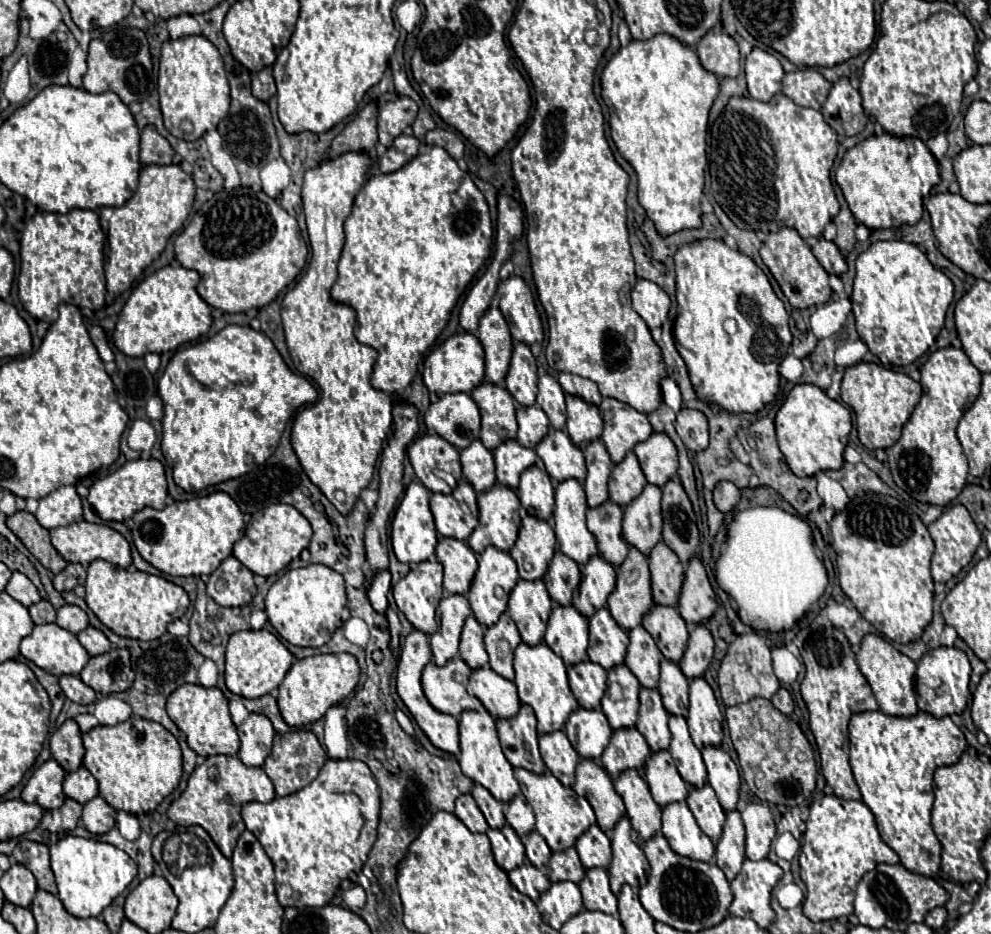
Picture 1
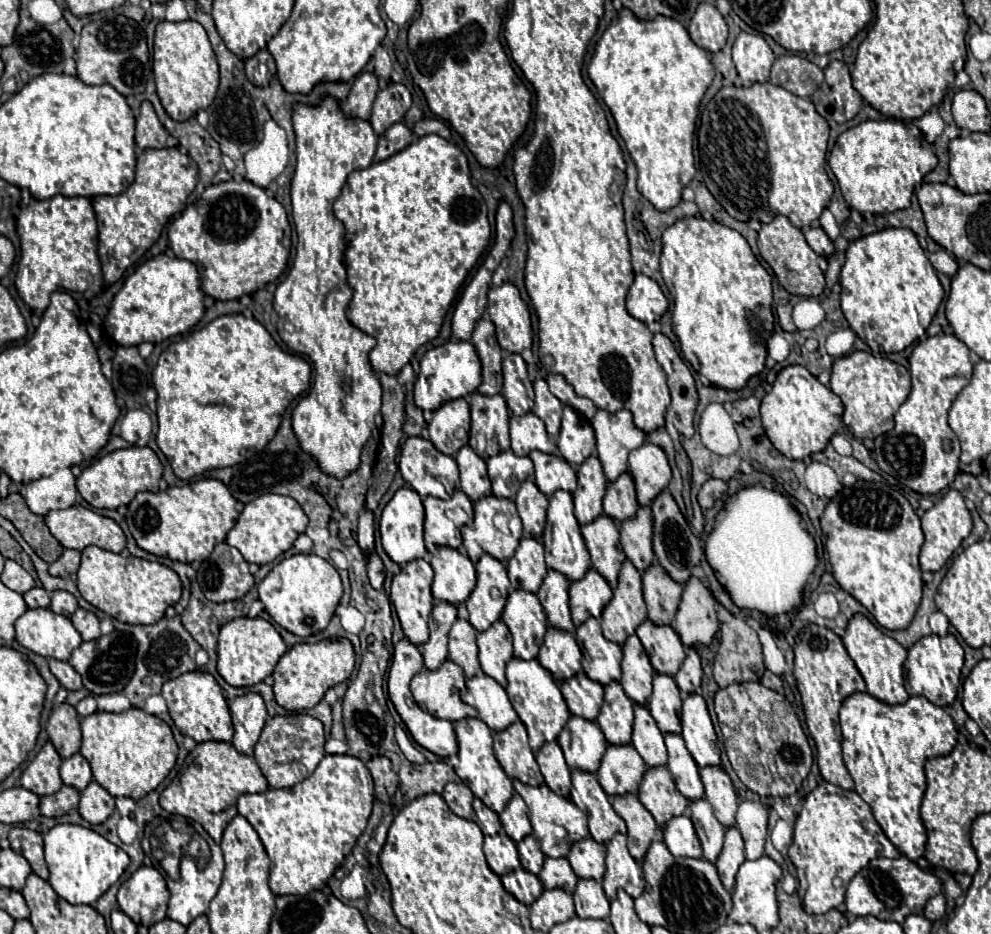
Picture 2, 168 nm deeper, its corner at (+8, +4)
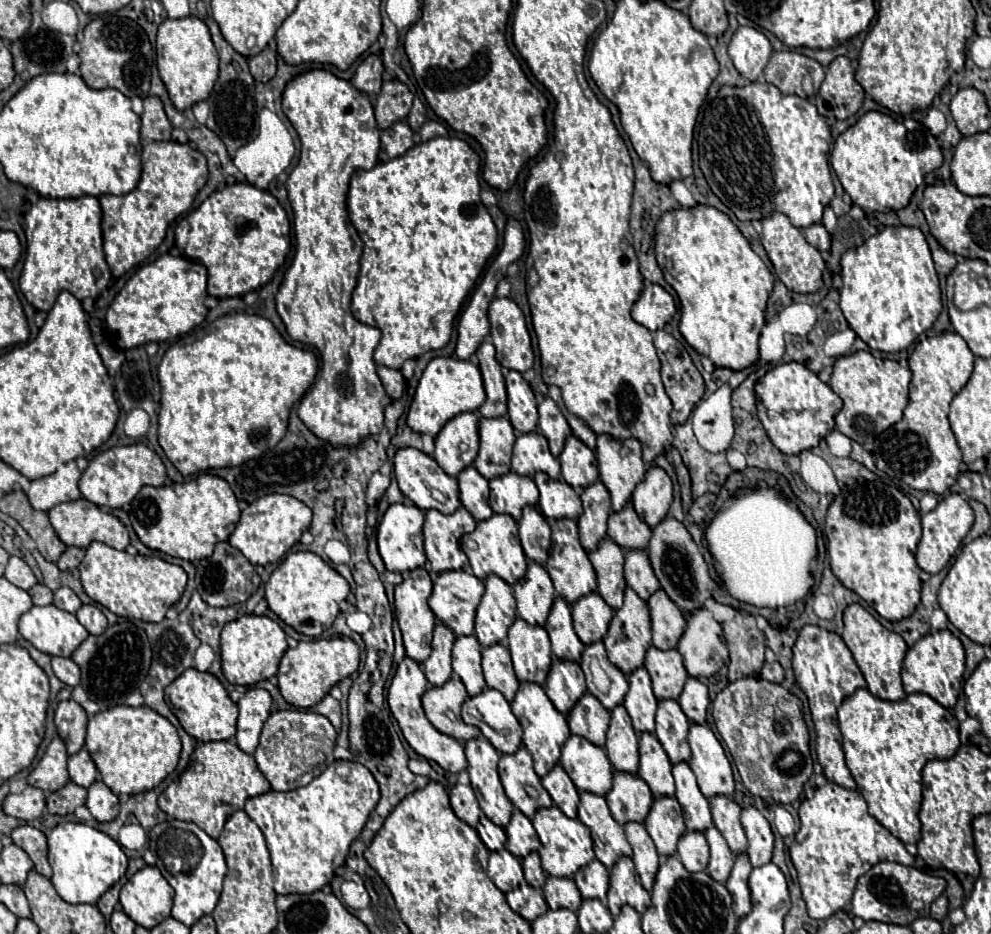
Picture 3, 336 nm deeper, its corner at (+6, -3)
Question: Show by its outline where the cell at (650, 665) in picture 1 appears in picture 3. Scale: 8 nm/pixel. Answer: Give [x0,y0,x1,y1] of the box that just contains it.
[625,667,657,733]

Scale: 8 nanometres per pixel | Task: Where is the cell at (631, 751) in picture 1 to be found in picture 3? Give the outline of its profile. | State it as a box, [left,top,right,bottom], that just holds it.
[605,771,653,825]

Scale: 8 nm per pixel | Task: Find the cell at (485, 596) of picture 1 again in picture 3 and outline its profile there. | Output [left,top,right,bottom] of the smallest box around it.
[475,575,517,647]

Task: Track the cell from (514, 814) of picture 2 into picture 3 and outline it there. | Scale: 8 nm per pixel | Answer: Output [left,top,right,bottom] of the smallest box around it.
[505,811,541,859]

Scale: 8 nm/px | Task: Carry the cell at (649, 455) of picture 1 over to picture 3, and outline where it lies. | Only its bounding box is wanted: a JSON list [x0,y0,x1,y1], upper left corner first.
[633,467,673,529]

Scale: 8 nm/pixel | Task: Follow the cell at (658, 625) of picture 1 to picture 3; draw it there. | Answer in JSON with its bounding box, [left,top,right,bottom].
[645,647,687,701]

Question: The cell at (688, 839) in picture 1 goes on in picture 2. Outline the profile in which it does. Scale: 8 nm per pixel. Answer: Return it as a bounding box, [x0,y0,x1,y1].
[661,816,703,858]

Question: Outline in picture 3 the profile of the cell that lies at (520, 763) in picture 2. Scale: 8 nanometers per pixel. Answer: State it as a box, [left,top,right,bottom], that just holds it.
[499,747,553,819]

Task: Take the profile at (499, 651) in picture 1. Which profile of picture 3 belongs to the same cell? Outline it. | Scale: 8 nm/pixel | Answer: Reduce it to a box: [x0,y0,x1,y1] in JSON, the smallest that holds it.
[481,643,519,703]

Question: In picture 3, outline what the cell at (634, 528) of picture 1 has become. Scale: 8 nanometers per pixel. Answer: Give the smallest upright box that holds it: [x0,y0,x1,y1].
[625,551,659,601]

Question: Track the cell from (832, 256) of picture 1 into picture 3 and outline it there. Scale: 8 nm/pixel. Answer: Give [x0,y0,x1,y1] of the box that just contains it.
[805,223,831,251]

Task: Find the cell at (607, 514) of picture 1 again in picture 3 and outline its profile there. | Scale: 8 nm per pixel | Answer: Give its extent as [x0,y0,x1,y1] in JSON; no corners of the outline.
[589,539,625,609]

